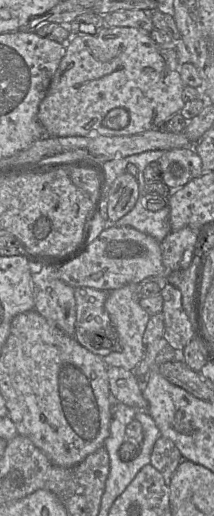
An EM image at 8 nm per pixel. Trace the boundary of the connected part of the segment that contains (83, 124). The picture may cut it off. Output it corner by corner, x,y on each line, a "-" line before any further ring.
103,26
95,34
77,34
75,37
72,37
70,41
68,41
66,44
66,52
65,55
63,56
52,80
50,83
50,86
48,88
47,94
40,103
39,106
39,111
38,111
38,121
44,128
46,135
50,136
87,136
87,137
96,137
96,136
131,136
135,134
140,134
148,130
153,130
153,129
159,129
162,128
163,123
168,120
172,115
176,113
180,113
181,109
183,108
185,102
183,99
183,89
185,84
183,83
180,73
179,73
179,67
180,67
180,62
179,62
179,53
177,52
177,49
175,48
175,43
173,47
169,48
163,48
159,44
157,44
150,34
146,34
141,32
140,30
133,28
133,27
107,27

